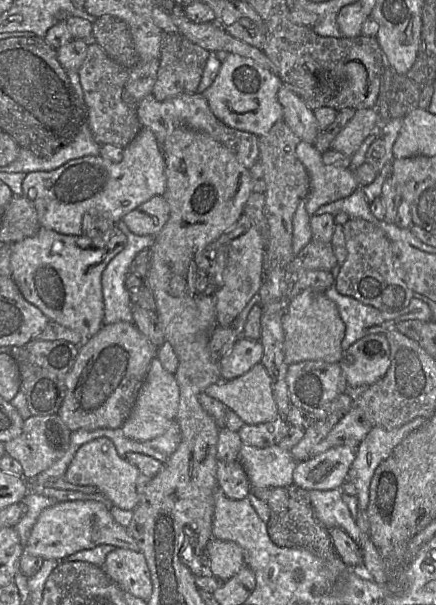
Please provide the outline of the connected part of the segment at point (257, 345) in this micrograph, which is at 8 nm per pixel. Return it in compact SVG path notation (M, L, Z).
M239 337L230 351L219 362L222 381L235 379L261 362L263 346L260 340Z

